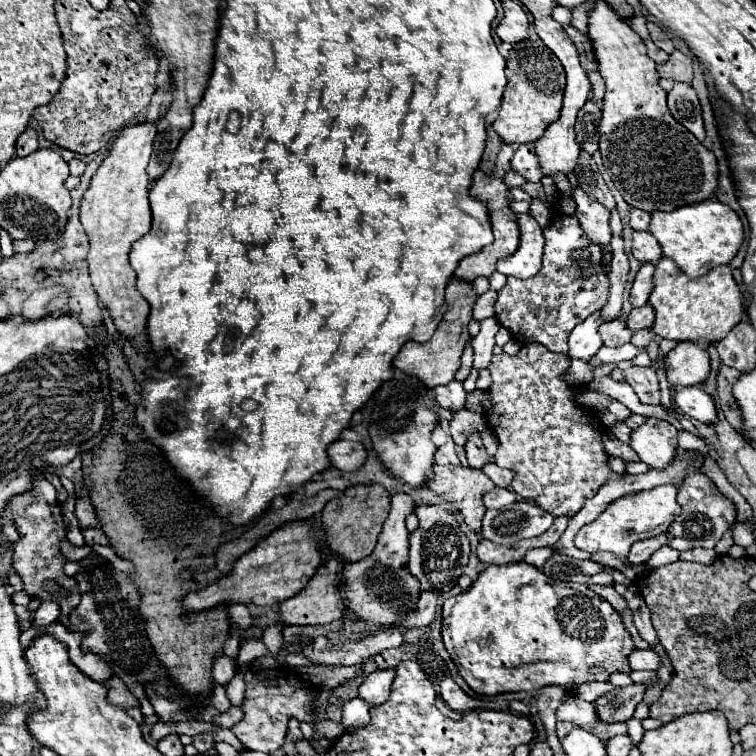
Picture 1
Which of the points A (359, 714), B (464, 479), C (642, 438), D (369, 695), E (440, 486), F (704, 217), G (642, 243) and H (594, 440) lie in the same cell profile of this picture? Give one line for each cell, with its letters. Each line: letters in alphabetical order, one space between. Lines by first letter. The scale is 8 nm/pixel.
A
B E
C
D
F
G
H

